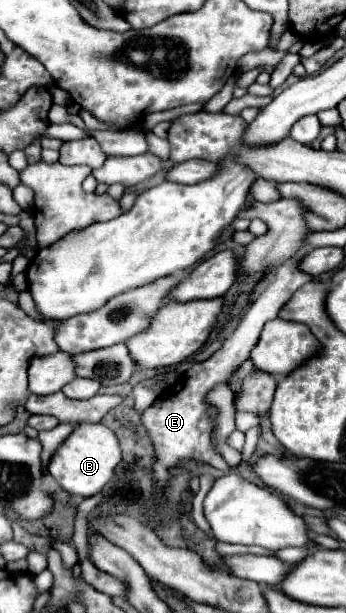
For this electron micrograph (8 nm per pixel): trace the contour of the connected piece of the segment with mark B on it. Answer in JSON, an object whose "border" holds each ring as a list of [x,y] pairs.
{"border":[[[82,422],[56,450],[56,456],[52,456],[48,472],[68,494],[88,498],[98,494],[106,486],[118,462],[120,462],[120,444],[116,440],[116,434],[104,424]]]}

